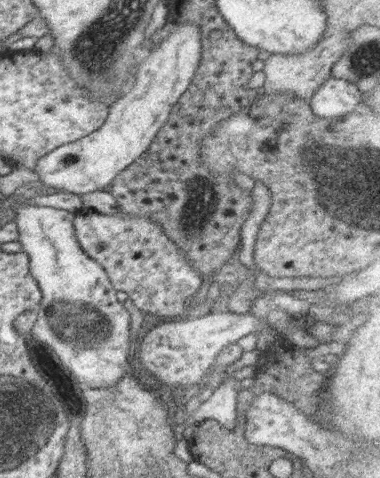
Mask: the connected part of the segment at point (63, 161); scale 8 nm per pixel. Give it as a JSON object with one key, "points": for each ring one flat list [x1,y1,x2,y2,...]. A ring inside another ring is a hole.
{"points":[[185,19,185,21,179,21,179,23,175,23,173,27,171,27,171,31,157,43,157,47,149,50,149,57,145,57,141,63,137,64,138,69,136,72,136,77,134,80,134,84,131,85,130,91,127,94,121,95,121,97,117,98,115,102,112,102,110,105,110,111,107,113,107,118,104,120,104,123,101,125,101,128,94,130,91,134,84,136,81,139,77,139,75,142,71,142,69,144,61,145,59,148,56,148,55,151,49,152,45,154,45,156,41,157,40,160,37,160,37,168,35,168,34,172,37,173,38,179,43,185,50,188,50,191,57,192,65,192,65,193,73,193,75,195,83,195,89,194,95,191,101,191,105,186,109,186,113,179,117,175,121,173,121,171,125,170,129,165,133,164,137,158,141,157,145,151,149,148,149,144,153,138,157,136,157,133,161,130,161,127,167,119,169,118,169,114,171,114,171,108,177,104,177,100,185,94,185,91,191,86,191,84,195,81,197,76,198,66,200,65,200,58,202,55,202,44,201,44,201,31,200,25,196,24,196,21]]}

